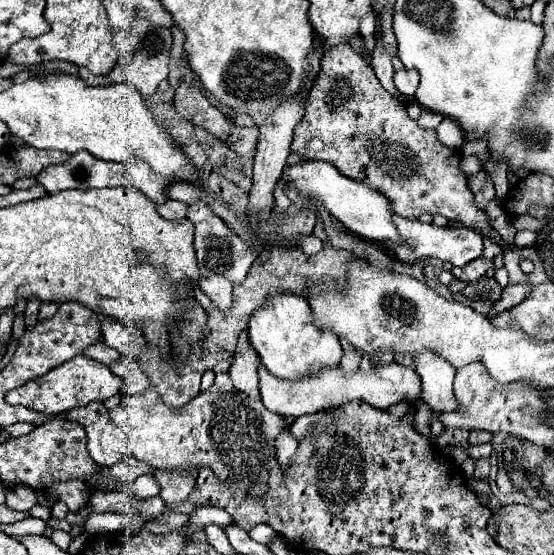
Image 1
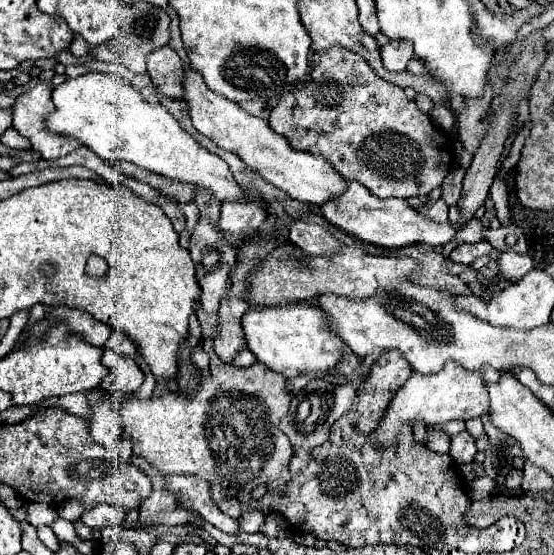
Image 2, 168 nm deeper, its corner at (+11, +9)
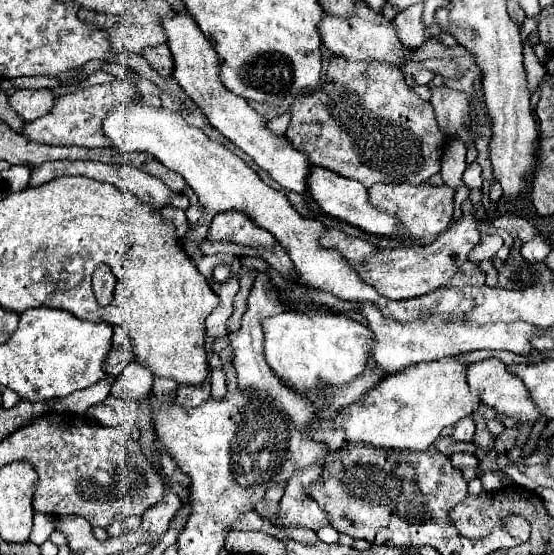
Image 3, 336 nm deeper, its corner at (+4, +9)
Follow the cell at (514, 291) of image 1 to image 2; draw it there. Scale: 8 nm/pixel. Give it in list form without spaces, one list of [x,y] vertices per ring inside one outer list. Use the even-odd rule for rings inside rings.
[[[501,252],[499,254],[499,270],[509,280],[521,280],[529,270],[533,270],[533,260],[529,254]]]

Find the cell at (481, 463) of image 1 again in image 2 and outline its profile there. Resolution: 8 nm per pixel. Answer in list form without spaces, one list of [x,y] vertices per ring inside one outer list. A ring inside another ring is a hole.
[[[463,430],[459,434],[455,434],[451,438],[451,450],[449,450],[449,456],[457,462],[457,464],[467,464],[467,462],[473,462],[473,456],[475,456],[477,448],[475,448],[475,438]]]

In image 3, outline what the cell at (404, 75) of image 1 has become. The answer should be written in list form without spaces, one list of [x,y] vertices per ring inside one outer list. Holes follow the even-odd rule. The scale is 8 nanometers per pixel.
[[[410,6],[404,12],[398,12],[394,18],[396,36],[402,46],[408,50],[418,50],[424,44],[424,26],[422,26],[422,6]]]

